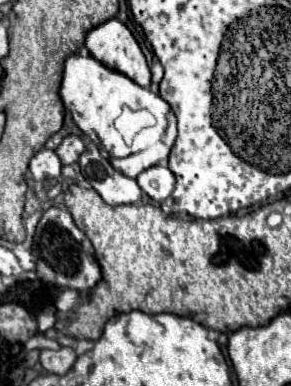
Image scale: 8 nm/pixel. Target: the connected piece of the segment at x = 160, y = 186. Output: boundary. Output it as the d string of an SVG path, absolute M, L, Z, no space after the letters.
M164 163L148 167L136 177L136 181L140 189L156 203L162 203L174 189L174 173Z

